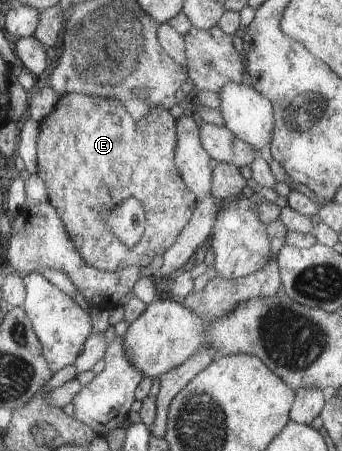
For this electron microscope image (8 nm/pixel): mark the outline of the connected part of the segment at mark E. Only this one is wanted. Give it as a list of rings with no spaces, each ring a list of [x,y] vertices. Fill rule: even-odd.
[[[75,92],[60,97],[51,113],[40,123],[36,174],[47,183],[48,203],[55,207],[69,237],[90,266],[110,272],[131,266],[143,269],[157,255],[163,257],[177,241],[181,230],[193,215],[198,199],[187,187],[174,164],[178,140],[176,131],[176,119],[164,105],[148,108],[143,118],[137,120],[117,98]],[[127,197],[138,199],[147,216],[147,229],[140,242],[132,248],[127,248],[115,238],[101,219],[105,209],[111,209],[115,203],[121,203]]]

